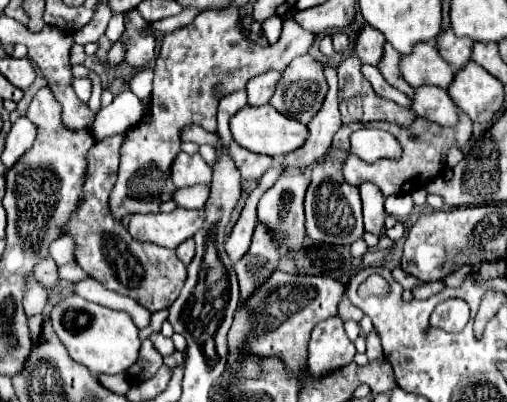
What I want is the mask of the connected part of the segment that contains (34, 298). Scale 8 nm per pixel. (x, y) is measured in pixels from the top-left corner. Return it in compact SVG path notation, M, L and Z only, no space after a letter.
M29 279L29 295L25 295L25 303L23 305L25 305L27 319L45 311L47 293L45 293L45 289L35 279Z

